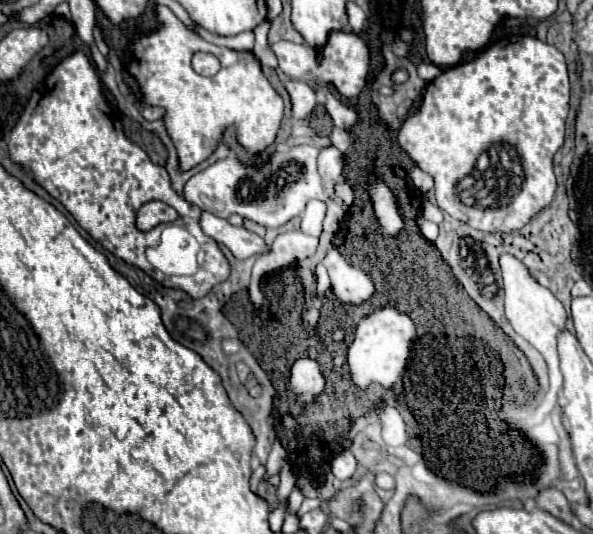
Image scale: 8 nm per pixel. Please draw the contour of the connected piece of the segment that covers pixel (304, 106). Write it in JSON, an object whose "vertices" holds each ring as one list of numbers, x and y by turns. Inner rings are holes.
{"vertices":[[298,79,286,81,286,91,292,99,292,117,294,119,308,119,316,107,316,91]]}

